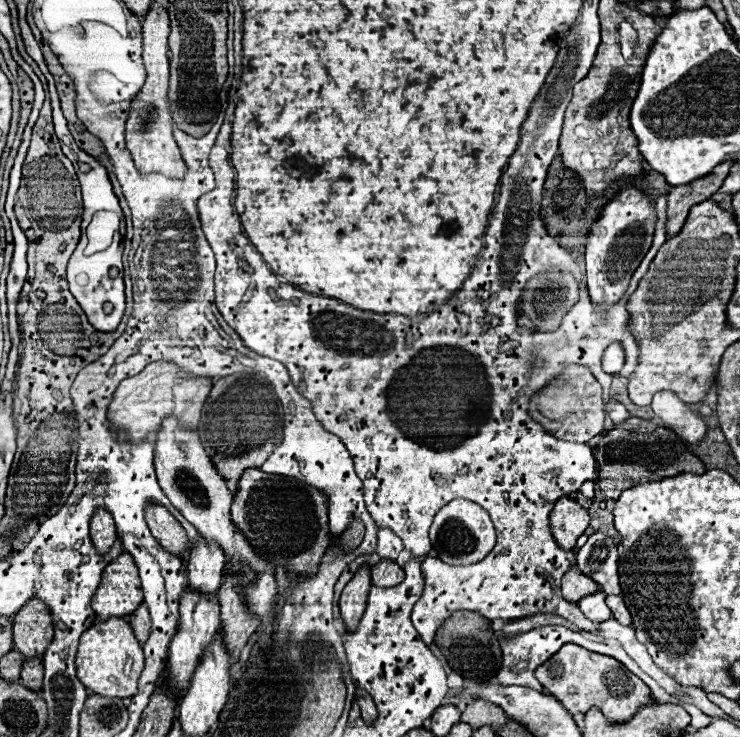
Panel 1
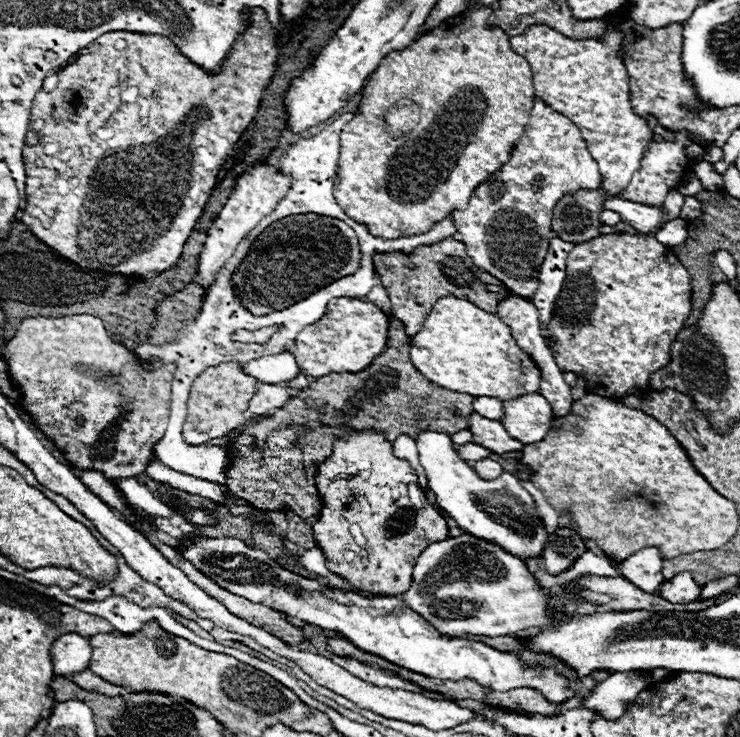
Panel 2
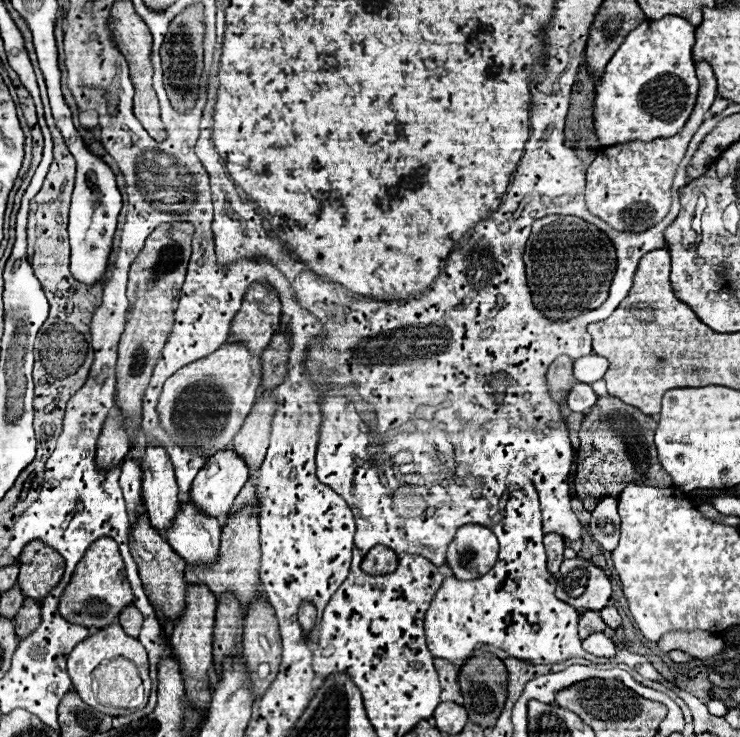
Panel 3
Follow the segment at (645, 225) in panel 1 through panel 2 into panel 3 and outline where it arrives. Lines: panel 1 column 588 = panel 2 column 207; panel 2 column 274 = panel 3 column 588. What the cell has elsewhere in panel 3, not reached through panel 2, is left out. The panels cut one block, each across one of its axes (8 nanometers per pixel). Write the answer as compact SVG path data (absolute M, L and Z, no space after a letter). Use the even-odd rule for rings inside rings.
M704 62L696 64L700 90L696 98L696 106L684 124L684 128L672 138L656 138L652 142L632 140L628 144L618 144L610 148L600 148L596 160L590 164L586 174L586 204L592 214L608 222L616 230L648 230L660 218L664 218L670 210L670 186L676 172L676 166L684 158L688 142L692 134L698 130L700 122L704 122L714 98L716 98L716 78L712 68ZM646 208L646 210L640 210Z

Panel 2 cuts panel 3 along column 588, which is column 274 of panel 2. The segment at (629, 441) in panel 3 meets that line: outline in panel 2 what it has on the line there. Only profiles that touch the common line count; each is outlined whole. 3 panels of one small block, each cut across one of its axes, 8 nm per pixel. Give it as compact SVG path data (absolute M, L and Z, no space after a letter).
M390 316L386 350L378 354L366 370L314 378L308 388L296 390L282 408L262 416L256 424L244 426L226 448L232 458L224 472L228 496L234 500L244 498L266 510L290 510L306 520L316 516L322 508L314 480L318 464L332 454L332 444L344 432L382 432L386 440L392 442L400 434L416 438L420 430L446 432L452 436L468 428L474 396L452 392L430 382L414 368L408 352L410 338L402 322Z

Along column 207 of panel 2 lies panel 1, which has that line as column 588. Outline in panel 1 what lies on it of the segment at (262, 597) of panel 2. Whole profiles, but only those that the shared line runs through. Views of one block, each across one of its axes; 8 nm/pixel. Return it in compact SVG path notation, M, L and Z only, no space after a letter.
M598 530L594 532L588 542L576 552L578 568L594 578L606 594L620 594L620 580L618 580L618 544L612 536Z

